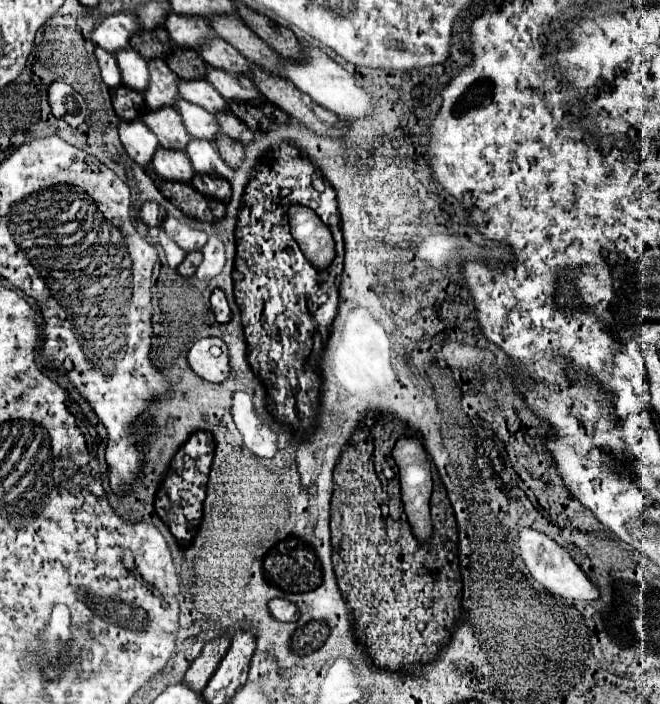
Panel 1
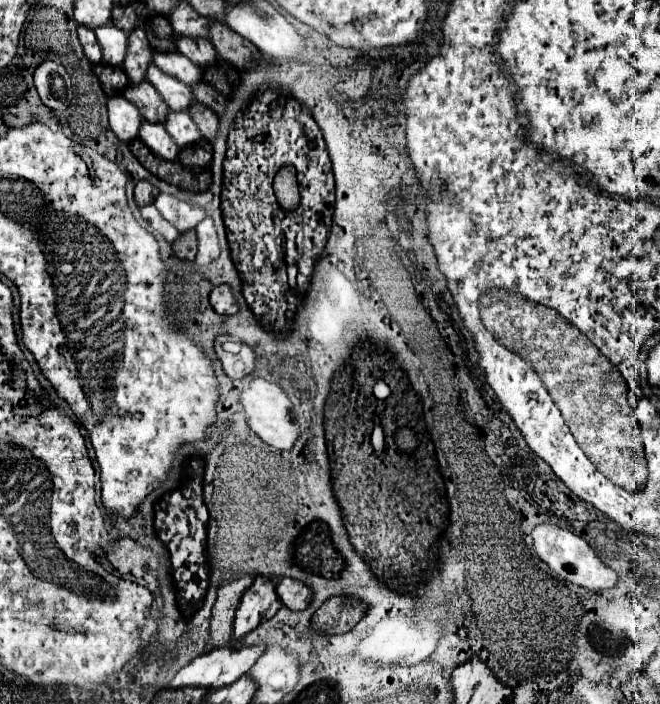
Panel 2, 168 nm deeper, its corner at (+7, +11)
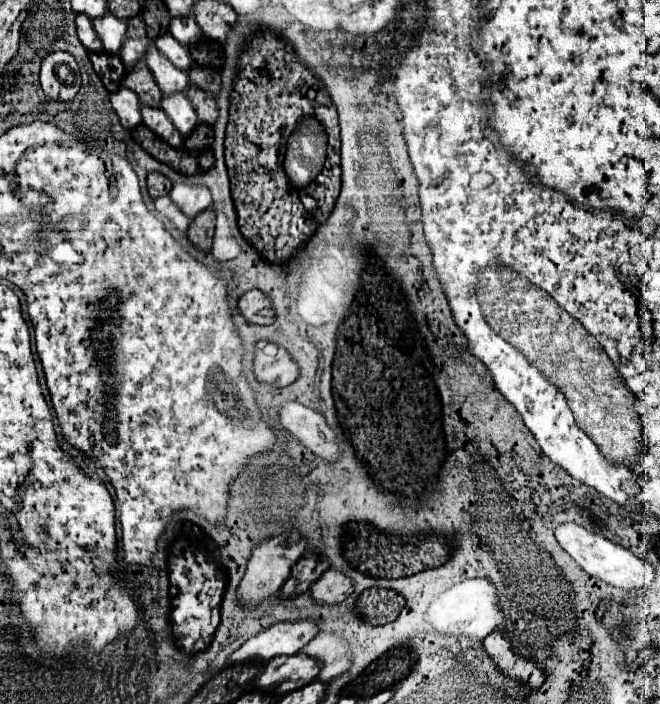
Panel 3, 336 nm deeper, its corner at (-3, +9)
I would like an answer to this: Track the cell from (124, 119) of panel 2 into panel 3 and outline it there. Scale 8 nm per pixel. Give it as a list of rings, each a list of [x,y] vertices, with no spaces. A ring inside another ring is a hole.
[[[120,87],[118,93],[110,95],[110,103],[120,117],[122,127],[134,129],[142,121],[140,119],[140,101],[138,101],[138,95],[134,95],[134,91]]]

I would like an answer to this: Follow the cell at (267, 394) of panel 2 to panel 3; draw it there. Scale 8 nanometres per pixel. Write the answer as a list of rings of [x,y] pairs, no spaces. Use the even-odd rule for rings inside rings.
[[[286,403],[280,409],[280,423],[298,441],[302,441],[314,455],[330,463],[342,457],[342,451],[336,443],[336,435],[332,427],[326,423],[322,413],[308,409],[300,403]]]

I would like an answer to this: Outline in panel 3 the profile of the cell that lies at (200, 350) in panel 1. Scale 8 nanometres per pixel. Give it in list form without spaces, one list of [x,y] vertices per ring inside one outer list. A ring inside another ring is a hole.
[[[280,349],[276,357],[256,351],[254,373],[264,383],[270,383],[276,387],[288,387],[290,381],[298,379],[298,365],[292,365],[292,355],[286,349]]]

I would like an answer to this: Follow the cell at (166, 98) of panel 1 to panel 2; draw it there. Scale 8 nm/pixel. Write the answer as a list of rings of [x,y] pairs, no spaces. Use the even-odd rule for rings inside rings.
[[[134,29],[128,35],[128,55],[124,59],[124,71],[128,73],[130,83],[138,85],[142,81],[146,81],[146,73],[148,73],[148,65],[152,63],[154,51],[146,39],[144,29]]]

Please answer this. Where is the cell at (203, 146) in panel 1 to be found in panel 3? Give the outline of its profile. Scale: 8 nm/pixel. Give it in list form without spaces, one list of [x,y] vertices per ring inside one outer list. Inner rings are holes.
[[[176,93],[176,95],[162,95],[162,103],[160,107],[164,109],[164,113],[172,119],[174,127],[182,133],[182,137],[190,135],[192,129],[198,125],[198,117],[194,107],[190,105],[188,97],[184,93]]]

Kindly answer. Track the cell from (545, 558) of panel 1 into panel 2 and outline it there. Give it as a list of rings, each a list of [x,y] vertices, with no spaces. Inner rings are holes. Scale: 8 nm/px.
[[[550,523],[536,525],[532,529],[532,549],[540,561],[544,561],[552,571],[556,571],[562,579],[574,585],[586,589],[610,589],[616,585],[616,573],[600,561],[596,551],[588,547],[588,543],[582,537],[574,535],[568,529],[560,529],[558,525],[550,525]]]

